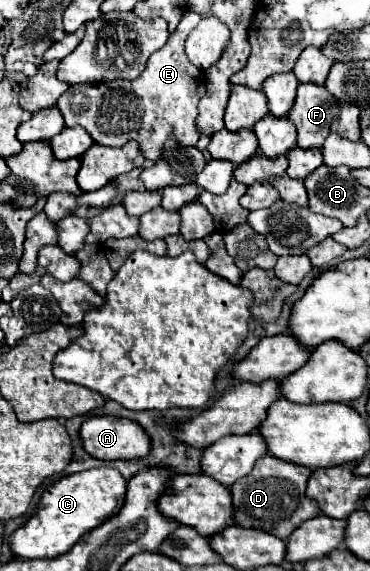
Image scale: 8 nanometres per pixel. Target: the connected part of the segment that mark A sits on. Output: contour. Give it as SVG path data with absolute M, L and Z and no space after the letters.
M93 415L79 429L83 449L95 459L137 459L151 447L149 435L131 419Z

